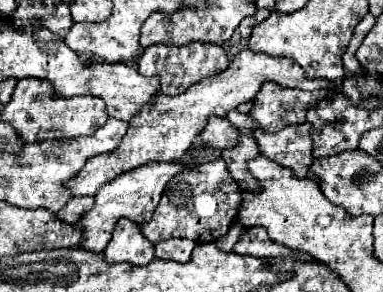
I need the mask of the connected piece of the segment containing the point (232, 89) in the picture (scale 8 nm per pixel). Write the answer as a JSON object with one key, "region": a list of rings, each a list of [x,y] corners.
{"region":[[[243,48],[231,60],[225,72],[193,84],[179,96],[157,96],[155,104],[145,104],[139,110],[139,116],[131,118],[129,130],[121,138],[121,144],[107,154],[99,154],[87,160],[87,164],[79,170],[79,174],[67,182],[71,196],[95,196],[95,192],[103,184],[111,182],[115,176],[145,166],[149,162],[177,162],[187,154],[195,136],[207,124],[209,116],[215,114],[225,118],[229,110],[237,108],[243,102],[253,100],[265,82],[275,82],[283,88],[297,88],[297,90],[323,90],[323,88],[335,90],[335,86],[329,80],[307,78],[303,68],[295,64],[295,60],[291,58],[273,58],[263,52],[251,52],[249,48]]]}

